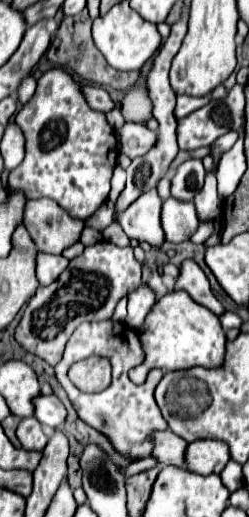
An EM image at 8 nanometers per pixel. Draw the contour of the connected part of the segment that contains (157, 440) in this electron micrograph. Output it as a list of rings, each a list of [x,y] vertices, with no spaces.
[[[169,429],[155,431],[151,435],[151,441],[153,441],[151,457],[155,457],[161,467],[167,465],[185,467],[185,441],[179,435],[173,435]]]

